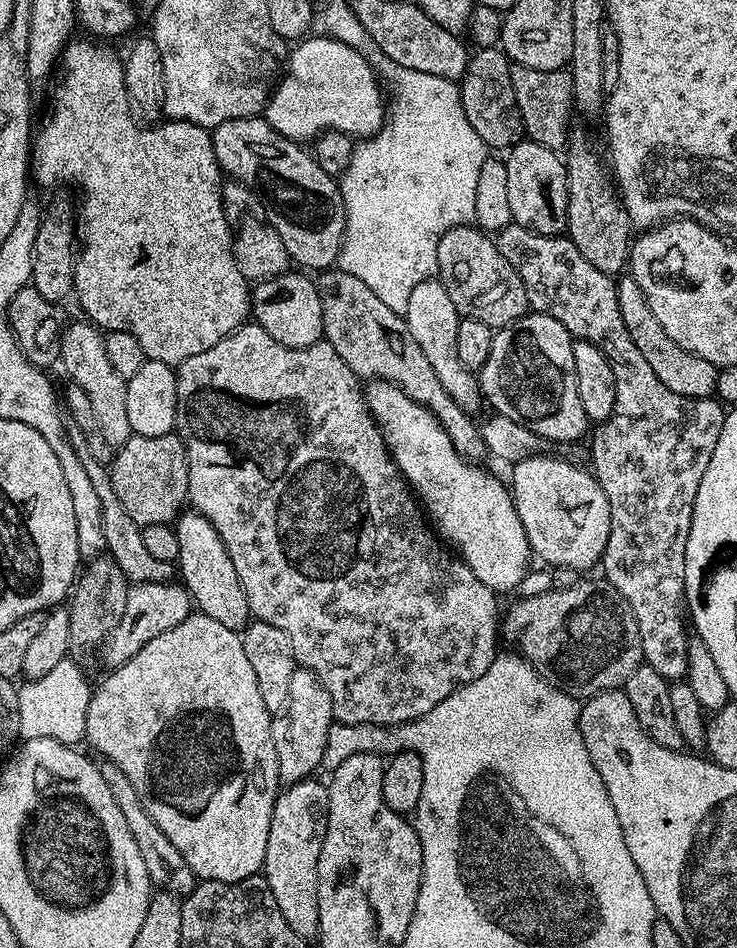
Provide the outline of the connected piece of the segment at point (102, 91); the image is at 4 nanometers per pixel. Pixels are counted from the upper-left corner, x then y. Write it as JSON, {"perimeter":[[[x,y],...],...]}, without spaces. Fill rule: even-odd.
{"perimeter":[[[92,38],[84,39],[88,40],[69,40],[60,56],[58,71],[54,76],[57,84],[56,101],[53,102],[48,117],[41,122],[40,128],[38,124],[30,141],[30,176],[35,183],[37,180],[44,188],[52,188],[60,183],[80,184],[81,190],[84,191],[84,201],[81,202],[80,208],[78,204],[78,255],[74,270],[74,300],[80,303],[81,310],[85,312],[81,313],[105,333],[134,334],[147,359],[178,366],[186,358],[202,354],[202,350],[210,350],[210,346],[222,342],[222,338],[239,328],[250,316],[250,282],[234,262],[234,228],[228,223],[222,206],[222,173],[214,154],[212,133],[209,129],[185,120],[165,119],[151,126],[135,124],[134,121],[128,120],[128,112],[133,111],[133,106],[124,85],[124,65],[121,57],[116,57],[104,45],[107,43],[97,42]]]}

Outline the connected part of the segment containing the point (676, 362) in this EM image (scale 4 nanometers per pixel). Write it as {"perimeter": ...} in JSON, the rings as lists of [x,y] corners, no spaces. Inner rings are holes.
{"perimeter":[[[624,274],[616,280],[616,293],[618,294],[618,310],[622,310],[622,322],[626,322],[626,331],[629,332],[634,346],[646,358],[646,362],[658,374],[658,378],[674,394],[682,394],[686,398],[702,400],[715,393],[715,382],[718,370],[706,358],[698,358],[698,354],[690,354],[690,350],[682,350],[666,330],[654,318],[654,310],[646,302],[646,294],[642,294],[642,286],[634,282],[630,274]]]}

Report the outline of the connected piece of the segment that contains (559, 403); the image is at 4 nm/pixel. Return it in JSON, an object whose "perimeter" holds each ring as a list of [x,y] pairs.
{"perimeter":[[[529,311],[522,318],[518,318],[512,324],[507,324],[505,328],[499,329],[492,337],[492,345],[490,346],[490,358],[486,358],[486,362],[478,369],[478,379],[480,381],[480,390],[485,401],[492,403],[491,411],[493,413],[505,416],[506,418],[514,418],[522,426],[526,426],[530,430],[534,430],[534,434],[541,436],[545,442],[555,442],[560,436],[568,436],[573,442],[580,442],[589,435],[590,421],[586,410],[582,410],[582,401],[578,398],[578,382],[574,378],[574,350],[572,345],[574,338],[566,330],[566,326],[562,326],[562,322],[558,322],[558,318],[550,318],[541,312]]]}

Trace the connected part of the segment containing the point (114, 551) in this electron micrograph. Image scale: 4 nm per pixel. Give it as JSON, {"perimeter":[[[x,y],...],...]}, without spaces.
{"perimeter":[[[69,423],[67,430],[68,441],[74,446],[74,454],[78,454],[82,466],[86,466],[86,474],[90,474],[90,482],[94,486],[94,491],[98,493],[98,499],[102,501],[102,527],[106,533],[107,555],[112,556],[114,562],[118,562],[122,574],[132,584],[169,583],[174,576],[173,562],[158,562],[158,558],[152,557],[147,552],[146,546],[142,546],[141,527],[134,522],[134,518],[130,518],[130,514],[126,514],[122,502],[118,502],[118,494],[114,494],[111,471],[105,465],[100,464],[98,458],[94,458],[94,454],[90,454],[90,446],[86,446],[86,438],[82,434],[82,430],[78,430],[76,424]]]}

